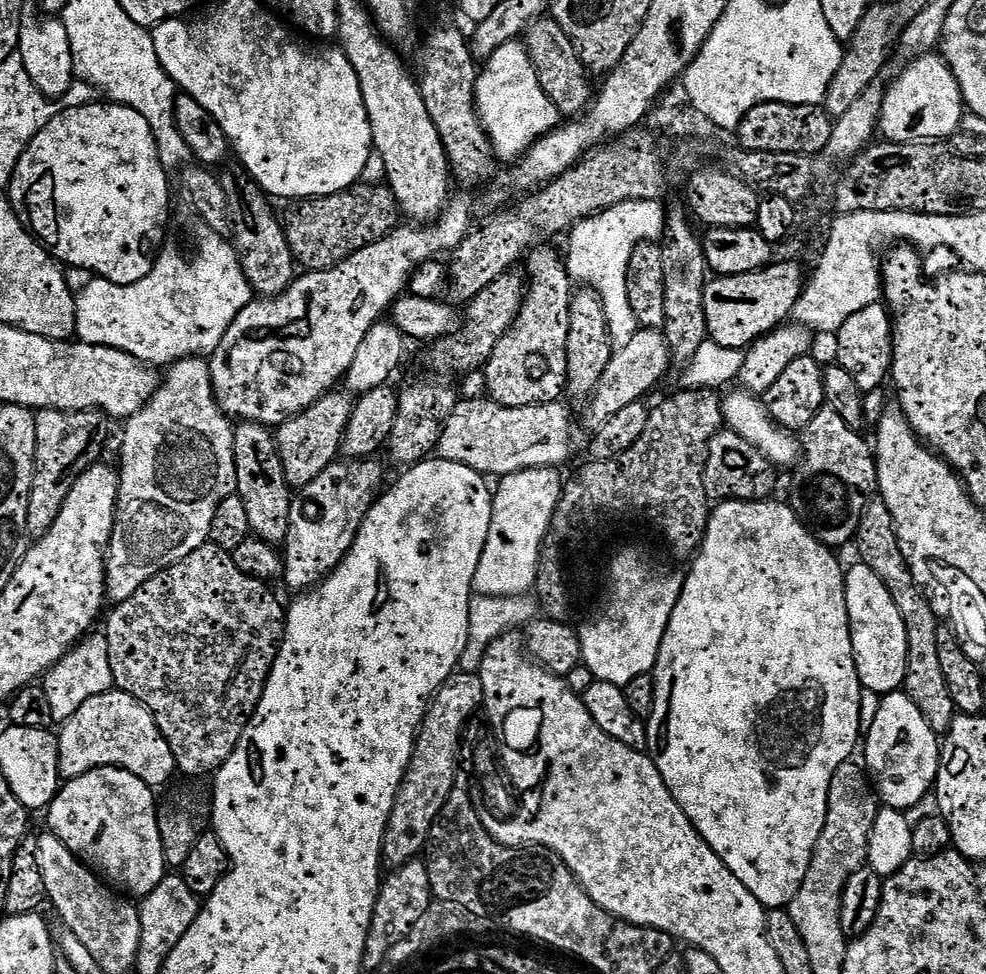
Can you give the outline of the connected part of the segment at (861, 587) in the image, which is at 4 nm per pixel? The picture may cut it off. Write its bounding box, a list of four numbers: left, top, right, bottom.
[844,562,908,698]

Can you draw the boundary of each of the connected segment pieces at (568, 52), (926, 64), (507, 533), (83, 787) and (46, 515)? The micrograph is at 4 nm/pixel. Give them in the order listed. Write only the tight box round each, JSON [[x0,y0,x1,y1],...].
[[524,18,594,116],[879,54,966,150],[472,468,564,597],[46,768,166,898],[28,408,116,539]]

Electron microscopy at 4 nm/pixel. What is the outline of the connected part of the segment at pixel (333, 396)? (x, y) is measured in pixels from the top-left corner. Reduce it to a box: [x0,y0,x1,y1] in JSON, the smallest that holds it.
[279,390,354,490]

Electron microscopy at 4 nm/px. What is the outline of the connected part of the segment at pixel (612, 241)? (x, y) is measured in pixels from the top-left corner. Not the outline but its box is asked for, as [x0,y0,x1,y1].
[564,200,666,333]

